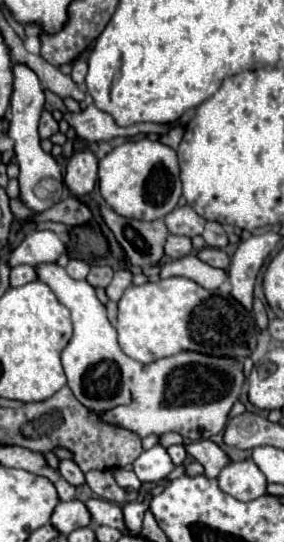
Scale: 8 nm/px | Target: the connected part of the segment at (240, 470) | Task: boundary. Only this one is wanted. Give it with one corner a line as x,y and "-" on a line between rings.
252,460
230,462
220,470
218,486
222,492
248,502
266,494
266,476

